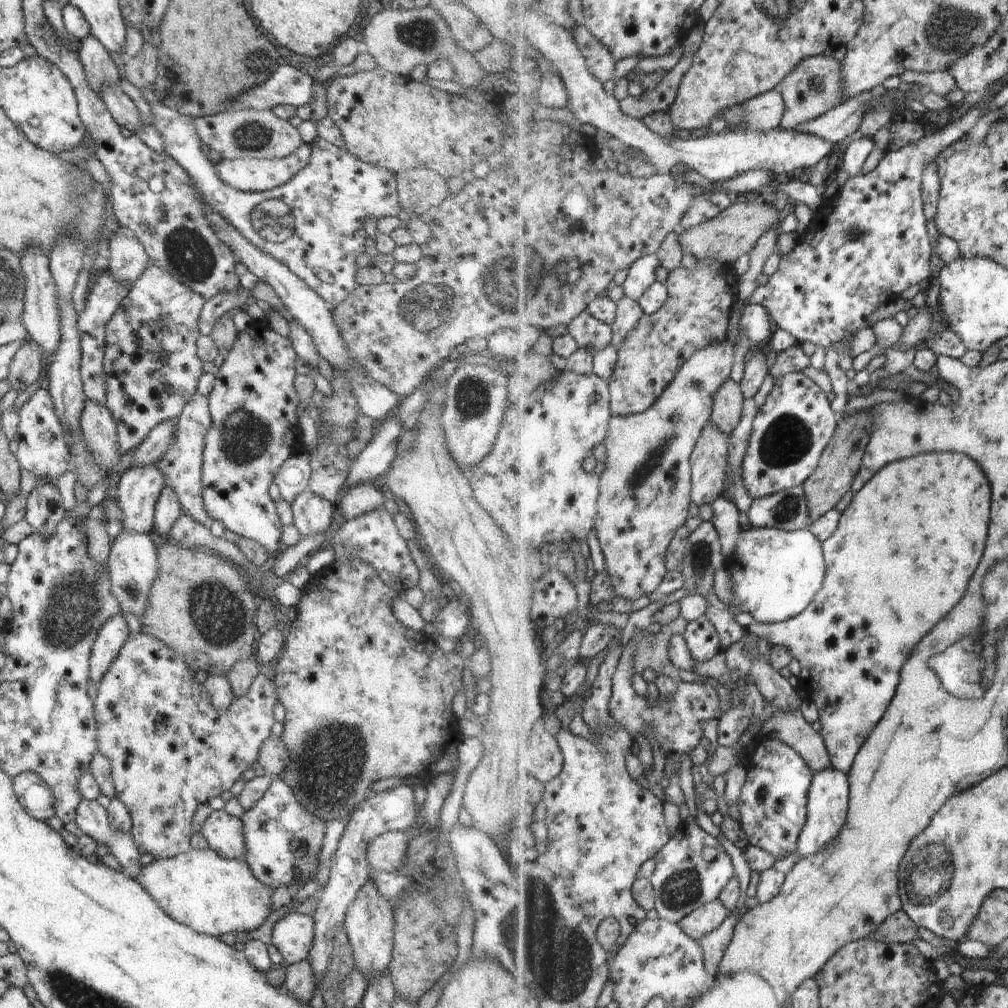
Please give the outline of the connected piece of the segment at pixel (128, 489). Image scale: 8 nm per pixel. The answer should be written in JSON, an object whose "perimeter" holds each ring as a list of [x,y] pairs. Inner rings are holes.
{"perimeter":[[[156,464],[131,466],[121,475],[116,489],[124,532],[152,533],[155,506],[165,487],[164,476]]]}

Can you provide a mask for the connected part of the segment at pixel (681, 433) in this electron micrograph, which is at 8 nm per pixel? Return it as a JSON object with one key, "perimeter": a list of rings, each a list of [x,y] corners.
{"perimeter":[[[713,340],[708,348],[689,355],[665,395],[652,408],[645,413],[613,416],[611,420],[610,432],[605,440],[609,457],[606,470],[601,475],[601,496],[594,529],[600,538],[616,594],[625,600],[634,602],[642,596],[658,593],[666,574],[670,574],[667,564],[669,548],[678,530],[691,518],[690,508],[694,502],[691,459],[702,433],[712,420],[716,392],[730,380],[734,366],[734,344],[727,340]]]}

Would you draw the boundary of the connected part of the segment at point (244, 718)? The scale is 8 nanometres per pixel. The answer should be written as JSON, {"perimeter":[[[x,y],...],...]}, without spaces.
{"perimeter":[[[139,632],[129,634],[128,640],[124,642],[124,646],[120,649],[116,660],[110,664],[110,668],[106,670],[106,674],[102,676],[100,684],[97,684],[96,698],[93,700],[94,704],[94,716],[96,716],[96,728],[98,730],[98,736],[96,736],[96,742],[98,742],[98,751],[102,753],[102,756],[108,758],[110,762],[110,770],[112,774],[112,784],[116,791],[116,796],[122,804],[125,804],[130,812],[132,820],[132,838],[134,838],[135,846],[138,846],[138,850],[143,854],[152,854],[154,859],[169,859],[178,854],[190,851],[190,836],[192,832],[192,816],[196,814],[196,809],[200,804],[208,802],[214,796],[220,796],[222,792],[228,792],[238,780],[241,780],[242,774],[246,772],[258,761],[258,752],[260,746],[270,738],[272,735],[271,727],[274,726],[274,706],[279,702],[278,692],[276,692],[273,682],[266,677],[266,672],[260,672],[256,678],[252,681],[250,688],[248,688],[244,696],[240,698],[233,698],[232,704],[228,710],[216,710],[212,706],[212,700],[204,688],[204,684],[198,682],[195,679],[195,673],[186,666],[186,662],[182,660],[182,656],[178,656],[172,648],[168,648],[164,642],[160,642],[158,638],[150,636],[150,634],[144,634]]]}

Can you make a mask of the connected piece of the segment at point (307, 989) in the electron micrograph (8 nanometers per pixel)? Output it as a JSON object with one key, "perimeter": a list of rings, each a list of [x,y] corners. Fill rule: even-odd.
{"perimeter":[[[302,960],[286,966],[286,980],[284,981],[284,990],[292,996],[296,996],[298,1002],[310,1003],[314,996],[316,980],[312,974],[312,964],[310,960]]]}

